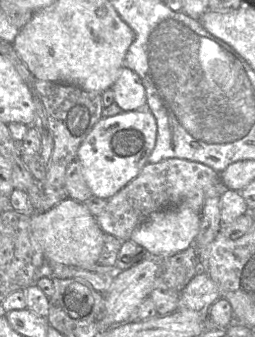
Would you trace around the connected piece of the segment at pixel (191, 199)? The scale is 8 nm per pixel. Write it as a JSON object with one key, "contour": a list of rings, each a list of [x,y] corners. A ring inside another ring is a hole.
{"contour":[[[179,158],[147,163],[133,180],[107,199],[105,209],[95,219],[104,233],[127,241],[151,214],[177,207],[201,211],[208,196],[220,196],[224,189],[220,173],[205,164]]]}

